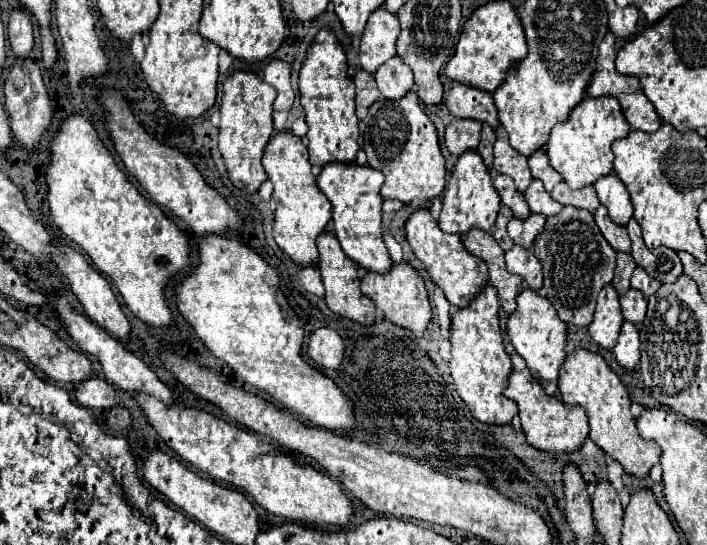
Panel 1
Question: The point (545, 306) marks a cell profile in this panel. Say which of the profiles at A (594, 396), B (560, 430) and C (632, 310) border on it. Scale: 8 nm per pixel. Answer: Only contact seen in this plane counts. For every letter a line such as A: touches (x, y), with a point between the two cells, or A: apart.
A: touches (558, 374)
B: touches (539, 382)
C: apart

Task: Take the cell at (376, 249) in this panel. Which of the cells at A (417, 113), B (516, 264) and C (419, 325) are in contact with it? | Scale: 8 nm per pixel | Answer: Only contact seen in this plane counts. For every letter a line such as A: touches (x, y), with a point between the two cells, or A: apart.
A: touches (383, 179)
B: apart
C: touches (381, 273)

